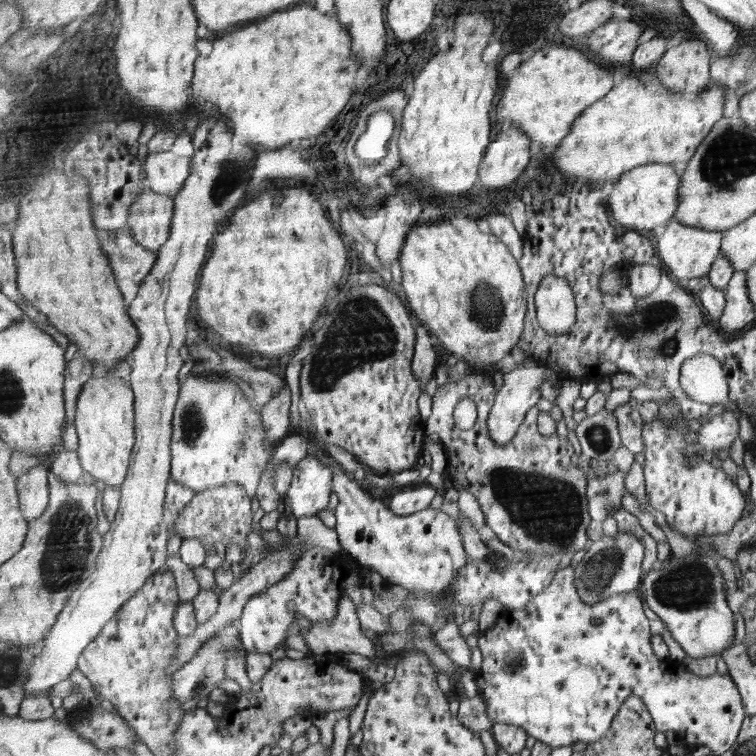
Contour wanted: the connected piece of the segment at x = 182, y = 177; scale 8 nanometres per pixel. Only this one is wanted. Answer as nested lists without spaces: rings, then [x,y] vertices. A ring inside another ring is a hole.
[[[163,152],[159,154],[151,154],[146,158],[146,180],[148,188],[155,191],[157,194],[176,196],[183,190],[189,176],[191,176],[191,158],[179,158],[173,152]]]

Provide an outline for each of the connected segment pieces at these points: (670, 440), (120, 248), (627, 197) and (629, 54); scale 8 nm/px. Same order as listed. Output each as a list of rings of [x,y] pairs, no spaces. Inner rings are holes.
[[[639,384],[631,390],[631,396],[635,398],[637,404],[645,404],[645,402],[655,402],[659,405],[658,415],[650,422],[644,423],[643,440],[645,443],[645,464],[644,473],[646,474],[646,488],[650,504],[659,512],[666,516],[666,522],[671,529],[688,538],[703,536],[704,534],[725,534],[731,531],[736,522],[744,514],[746,508],[750,508],[753,504],[749,500],[749,496],[745,496],[745,492],[741,492],[741,488],[737,487],[737,480],[734,476],[729,476],[723,468],[717,468],[707,462],[707,460],[694,460],[691,457],[685,456],[685,448],[694,444],[689,444],[685,438],[689,436],[689,427],[684,429],[672,429],[666,427],[666,420],[674,420],[680,418],[684,420],[683,412],[681,412],[681,404],[678,400],[673,399],[673,394],[669,388],[660,387],[658,389],[649,388],[644,384]],[[673,400],[673,406],[667,406],[667,402]]]
[[[121,230],[107,233],[109,233],[108,238],[103,236],[103,248],[109,255],[113,275],[123,294],[125,310],[129,310],[131,302],[136,298],[139,285],[149,276],[157,262],[158,251],[149,250],[135,240],[133,244],[131,240],[133,236],[127,234],[127,238],[123,238]],[[115,238],[121,238],[121,240],[115,240]]]
[[[649,164],[635,168],[633,171],[624,173],[621,179],[614,183],[613,190],[608,197],[607,204],[610,206],[612,222],[622,231],[653,231],[659,226],[667,227],[677,214],[680,204],[681,176],[677,174],[675,166],[671,164]]]
[[[611,18],[591,33],[588,48],[591,48],[597,60],[607,62],[612,68],[631,63],[644,29],[634,21]]]

